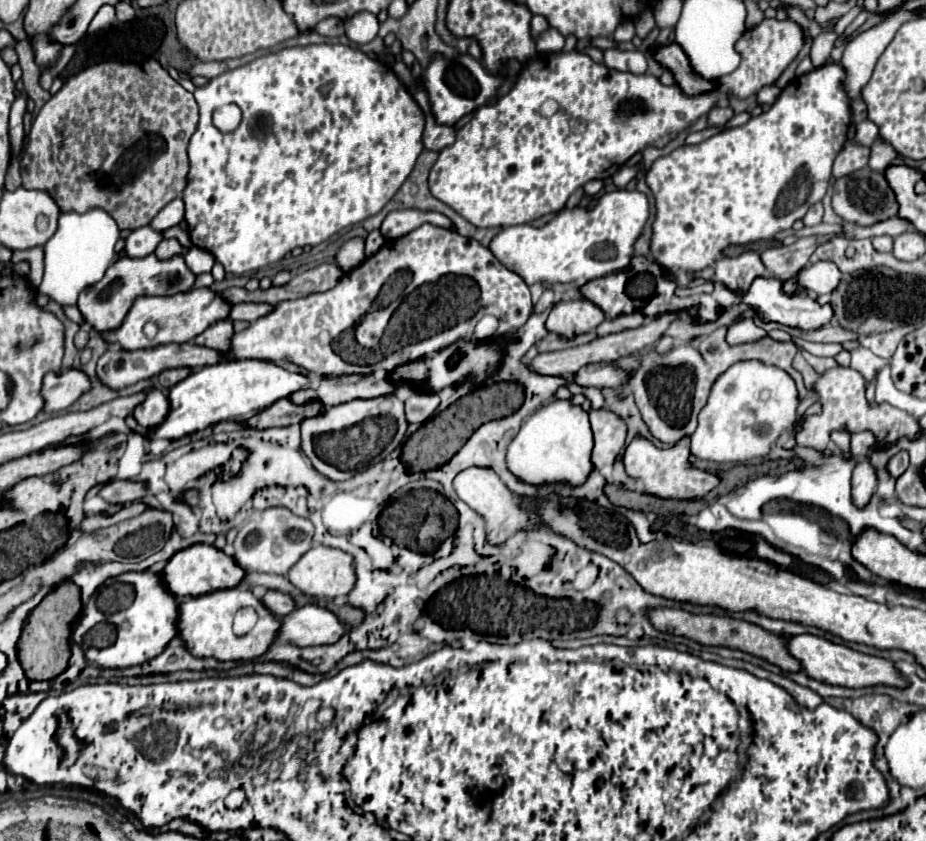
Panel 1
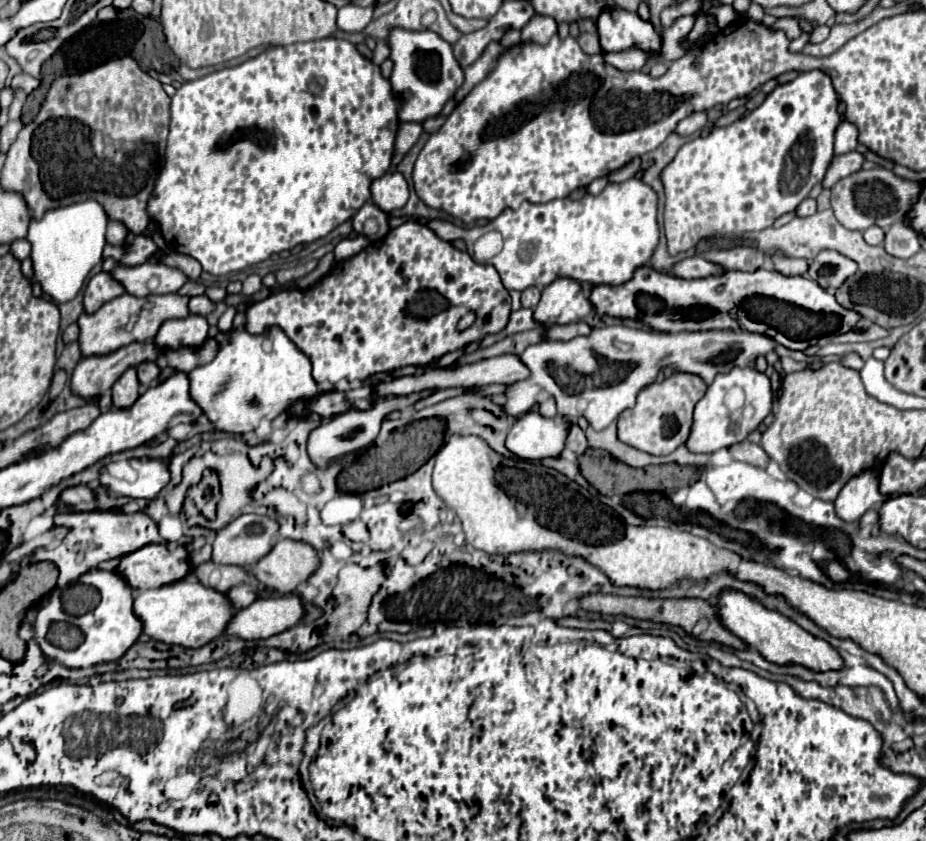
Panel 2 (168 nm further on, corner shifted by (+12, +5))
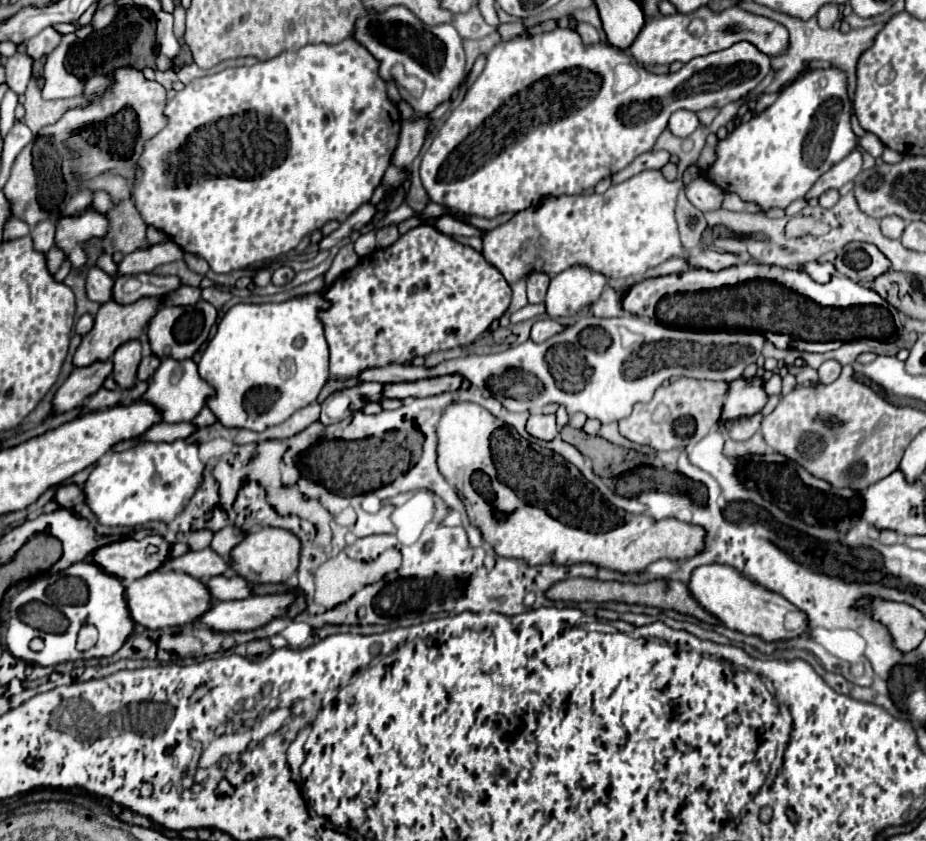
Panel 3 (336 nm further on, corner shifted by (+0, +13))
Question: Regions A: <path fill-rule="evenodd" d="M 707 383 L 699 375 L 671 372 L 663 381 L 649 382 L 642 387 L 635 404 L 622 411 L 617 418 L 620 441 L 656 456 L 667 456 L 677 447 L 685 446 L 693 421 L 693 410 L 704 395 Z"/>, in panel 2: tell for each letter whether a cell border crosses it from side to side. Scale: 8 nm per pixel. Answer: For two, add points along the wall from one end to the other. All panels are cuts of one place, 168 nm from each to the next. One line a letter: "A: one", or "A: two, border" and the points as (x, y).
A: one

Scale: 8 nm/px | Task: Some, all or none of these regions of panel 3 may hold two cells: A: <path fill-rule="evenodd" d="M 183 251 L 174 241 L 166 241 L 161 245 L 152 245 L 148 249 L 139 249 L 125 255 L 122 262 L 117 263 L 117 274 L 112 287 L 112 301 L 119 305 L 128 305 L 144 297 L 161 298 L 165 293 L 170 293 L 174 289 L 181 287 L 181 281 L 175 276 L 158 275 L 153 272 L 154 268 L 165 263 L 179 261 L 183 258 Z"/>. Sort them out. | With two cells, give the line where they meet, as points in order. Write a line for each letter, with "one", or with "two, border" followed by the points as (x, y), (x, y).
A: two, border (152, 272), (142, 271), (116, 276)

